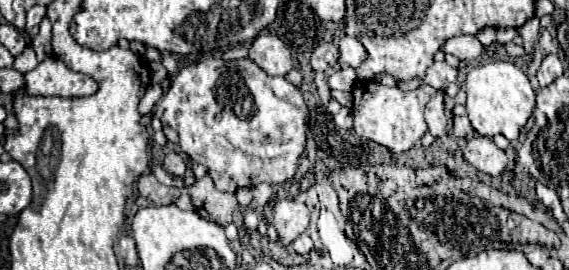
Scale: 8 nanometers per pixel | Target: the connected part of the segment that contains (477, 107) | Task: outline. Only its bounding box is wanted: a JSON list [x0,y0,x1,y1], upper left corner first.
[465,60,535,140]

